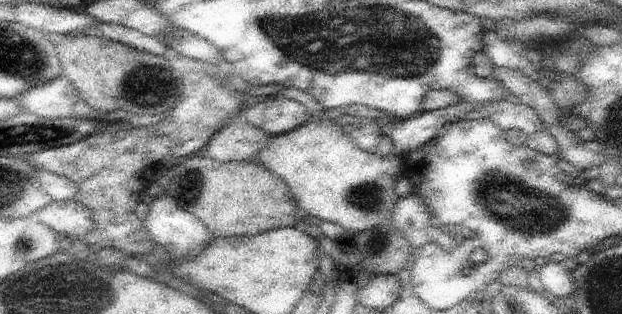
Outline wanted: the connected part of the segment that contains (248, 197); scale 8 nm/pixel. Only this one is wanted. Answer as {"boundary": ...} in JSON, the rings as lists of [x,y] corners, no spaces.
{"boundary":[[[210,155],[188,156],[173,164],[168,174],[160,178],[148,186],[148,195],[169,194],[183,209],[195,214],[216,237],[257,235],[293,227],[296,220],[303,217],[298,201],[284,179],[256,160],[217,161]]]}

